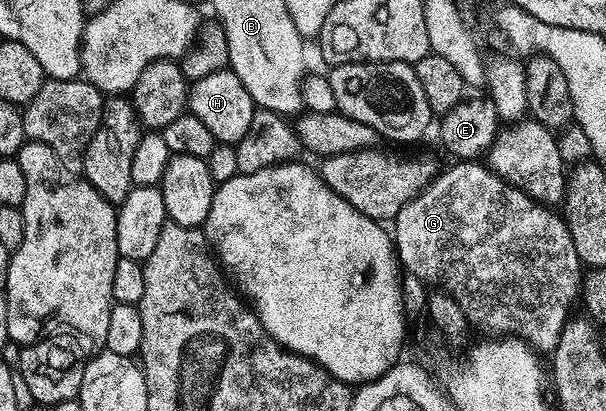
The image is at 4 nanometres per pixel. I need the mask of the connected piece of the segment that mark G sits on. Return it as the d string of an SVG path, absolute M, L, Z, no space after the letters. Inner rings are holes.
M461 159L450 169L442 168L433 182L411 203L407 203L397 212L391 222L391 236L393 248L397 251L397 260L405 273L417 275L422 282L434 290L451 295L459 307L463 307L463 315L467 315L470 326L474 330L482 329L485 335L496 335L501 339L516 339L524 342L530 349L541 355L552 354L553 348L559 343L559 335L569 320L573 304L577 305L581 296L581 279L583 266L579 255L575 251L575 243L571 243L571 231L565 226L565 218L560 212L554 211L550 206L528 197L522 189L517 189L501 177L496 177L492 169L473 159Z

